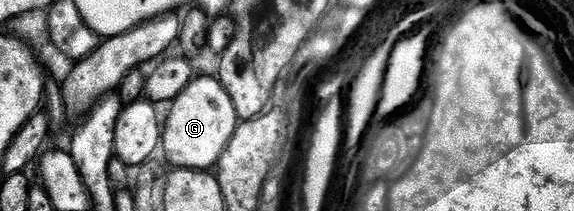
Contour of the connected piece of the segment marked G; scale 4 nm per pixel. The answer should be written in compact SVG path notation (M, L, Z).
M196 77L170 103L162 123L162 155L172 162L173 168L202 171L217 166L238 124L238 104L230 99L228 92L229 88L216 79Z

